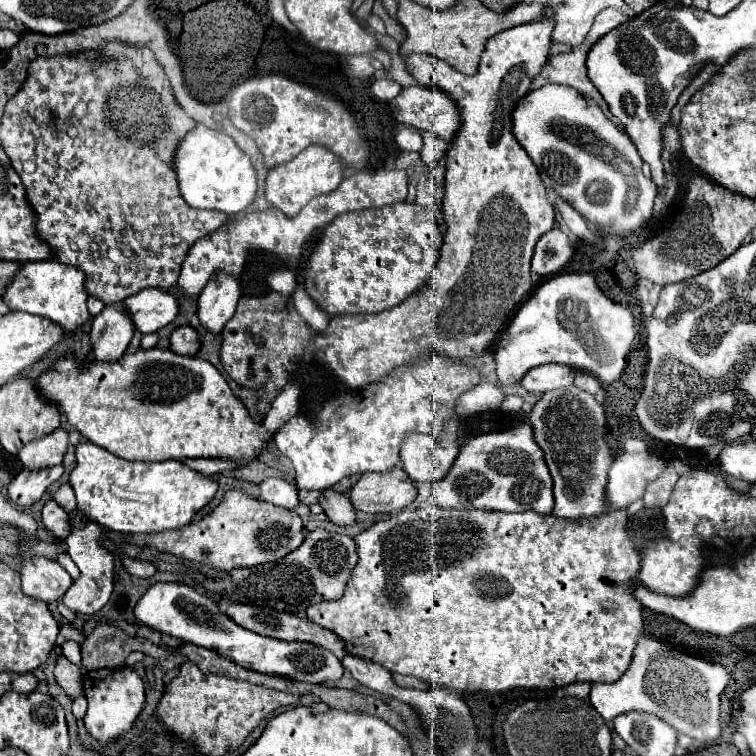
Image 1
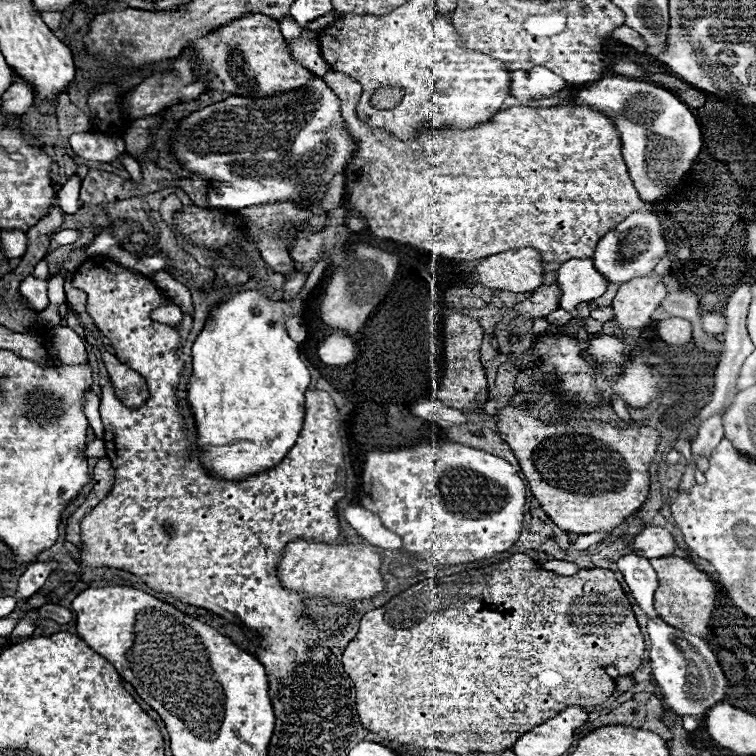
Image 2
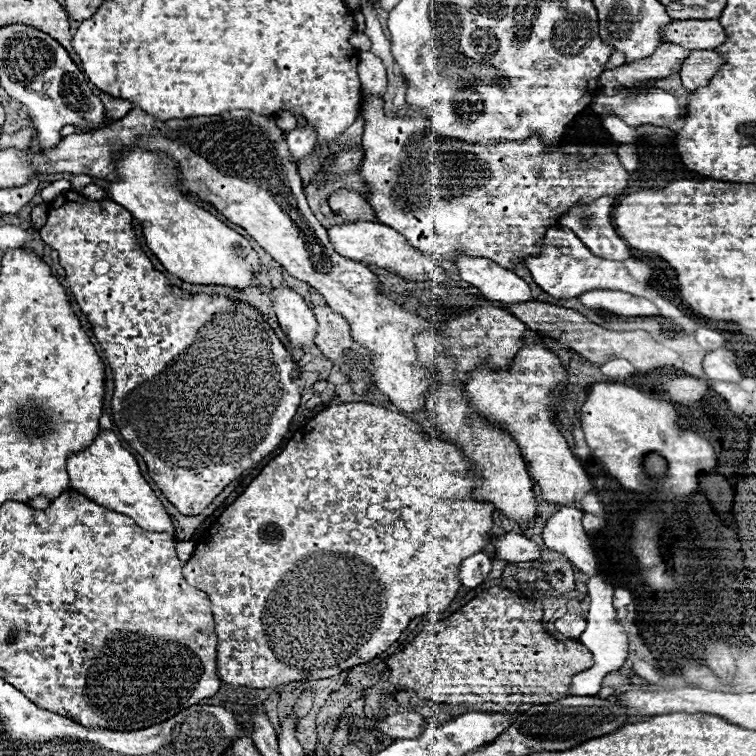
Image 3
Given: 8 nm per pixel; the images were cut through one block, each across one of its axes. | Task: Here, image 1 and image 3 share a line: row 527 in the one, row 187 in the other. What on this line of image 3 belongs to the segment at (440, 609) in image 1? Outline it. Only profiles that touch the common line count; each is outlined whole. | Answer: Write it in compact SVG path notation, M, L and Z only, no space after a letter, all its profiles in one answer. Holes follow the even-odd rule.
M374 98L372 102L368 102L364 106L364 138L362 138L362 148L364 148L364 162L362 162L362 178L364 182L370 186L370 192L366 194L366 200L370 202L370 206L376 212L376 218L380 222L384 222L386 226L392 226L396 232L400 232L410 246L418 248L420 252L428 252L434 258L446 258L454 262L454 254L456 250L464 252L464 254L472 254L472 256L484 256L484 258L492 258L494 262L512 268L514 264L522 262L524 256L528 254L538 254L538 246L540 246L540 236L544 236L546 228L552 224L558 224L558 214L564 210L570 210L570 206L574 206L576 202L584 200L596 200L600 196L618 196L626 190L630 174L624 170L624 166L620 164L616 150L612 146L552 146L552 150L544 150L544 146L540 146L538 138L528 138L528 142L500 142L496 146L474 146L474 144L464 144L464 142L452 142L452 140L442 140L438 134L432 134L432 130L428 130L428 124L424 122L424 118L390 118L384 114L382 110L382 102L378 98Z

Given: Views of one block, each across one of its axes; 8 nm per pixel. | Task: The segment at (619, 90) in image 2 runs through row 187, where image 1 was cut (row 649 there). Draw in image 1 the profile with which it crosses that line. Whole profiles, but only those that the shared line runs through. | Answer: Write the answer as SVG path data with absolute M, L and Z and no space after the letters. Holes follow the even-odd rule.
M642 634L630 668L612 684L592 684L590 702L606 724L612 724L616 716L626 714L626 708L648 708L650 714L660 716L680 734L704 732L704 722L714 720L714 716L716 720L720 718L720 694L728 682L730 674L724 666L704 662Z

